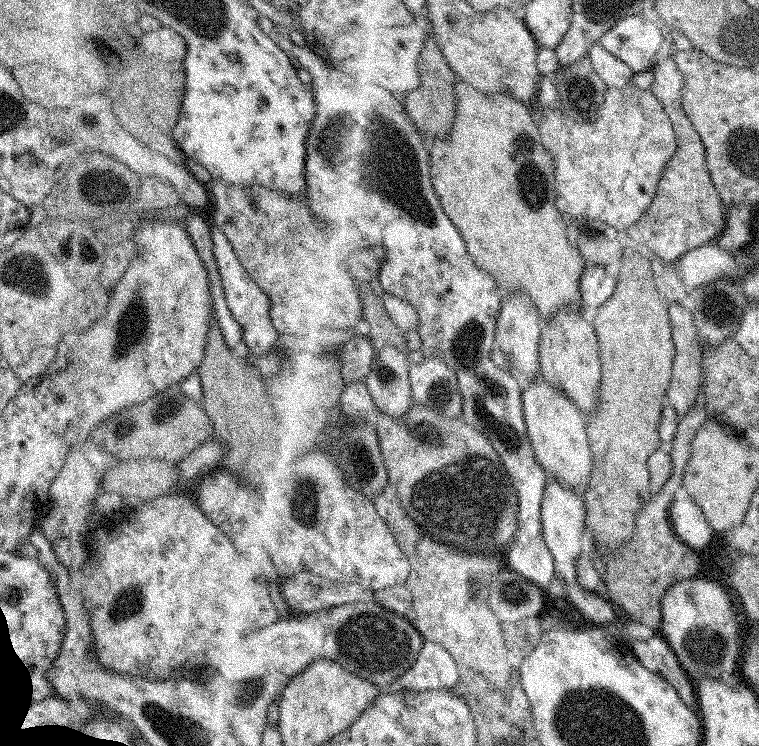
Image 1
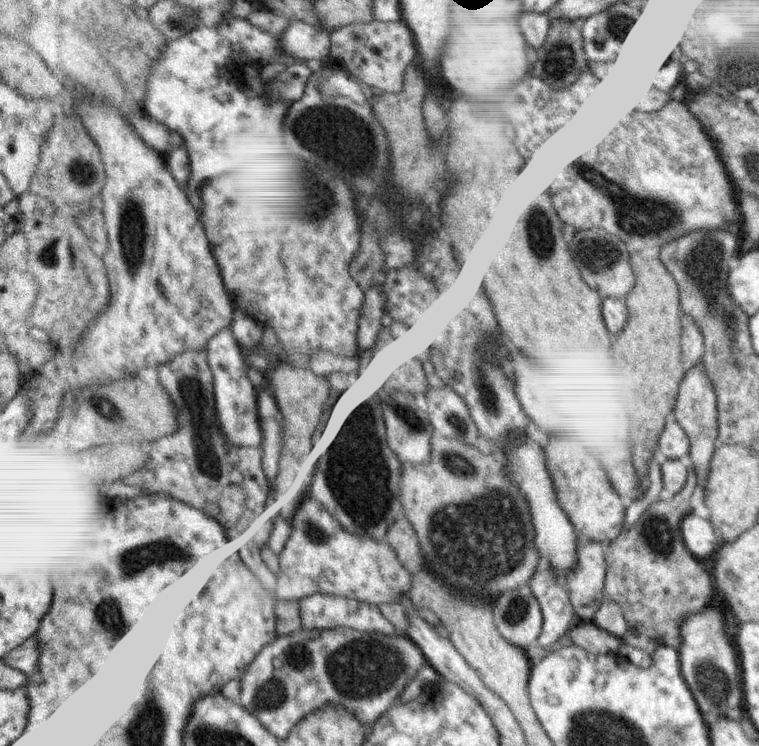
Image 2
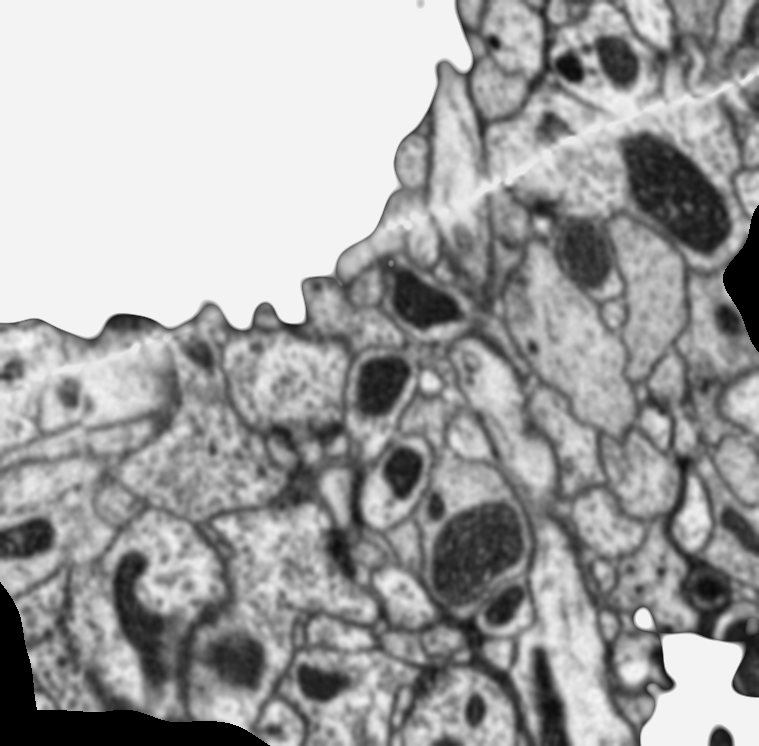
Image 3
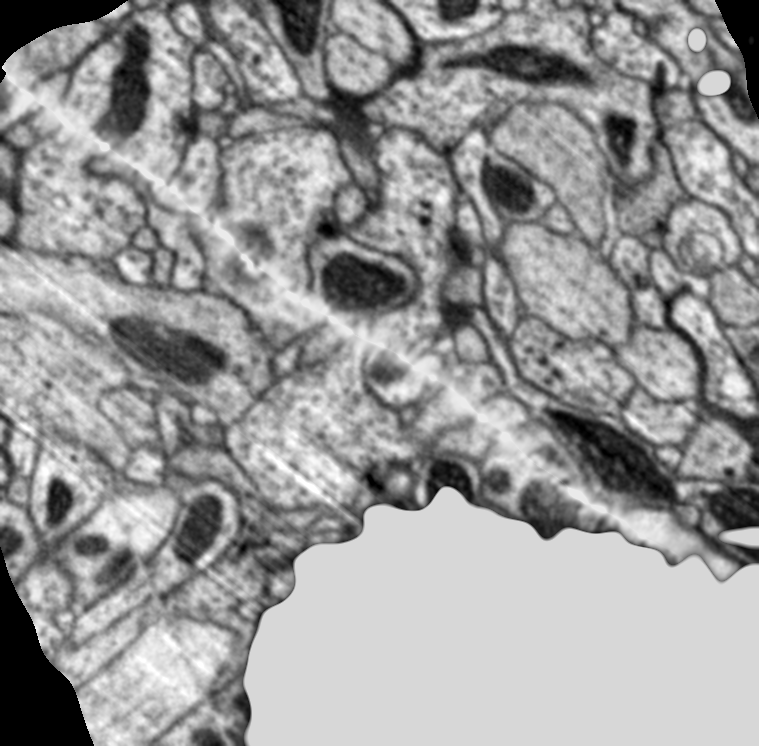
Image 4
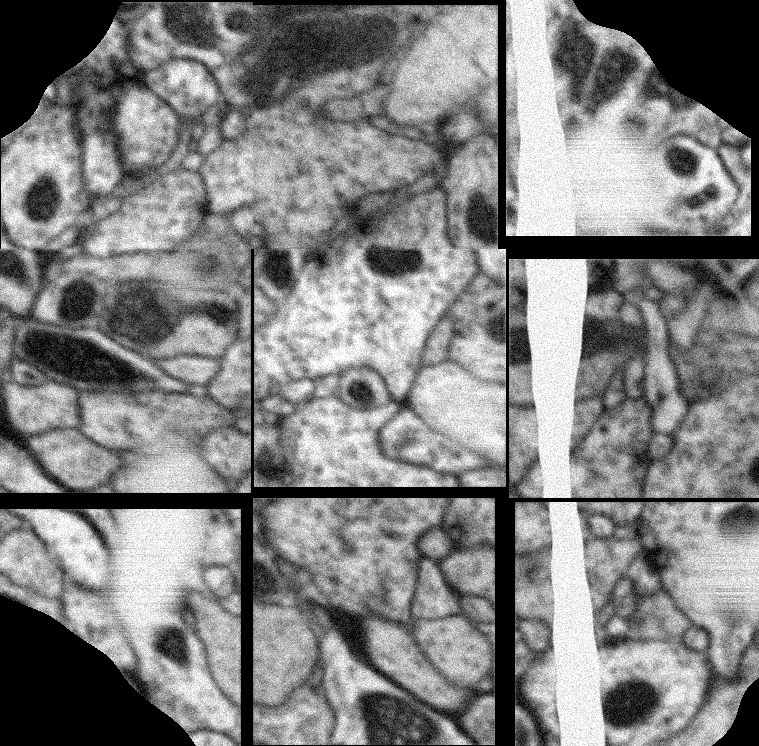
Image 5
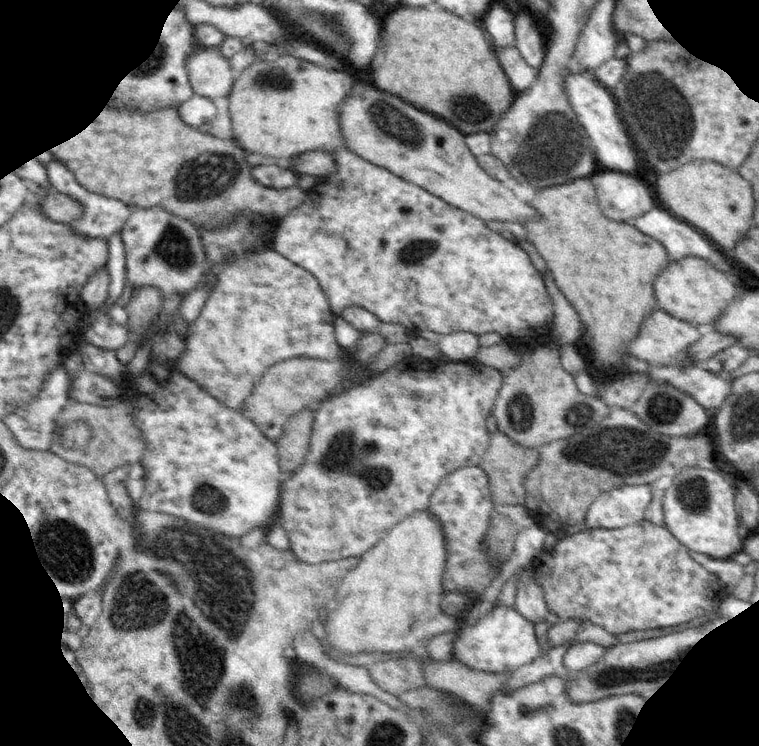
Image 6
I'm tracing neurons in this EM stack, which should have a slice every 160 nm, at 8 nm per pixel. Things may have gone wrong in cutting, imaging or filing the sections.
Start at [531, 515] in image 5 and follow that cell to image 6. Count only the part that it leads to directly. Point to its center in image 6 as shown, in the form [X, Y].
[266, 307]

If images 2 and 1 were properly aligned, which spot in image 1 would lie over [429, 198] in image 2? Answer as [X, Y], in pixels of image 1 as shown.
[438, 198]

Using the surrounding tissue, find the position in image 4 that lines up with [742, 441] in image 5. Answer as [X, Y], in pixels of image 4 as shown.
[73, 213]

